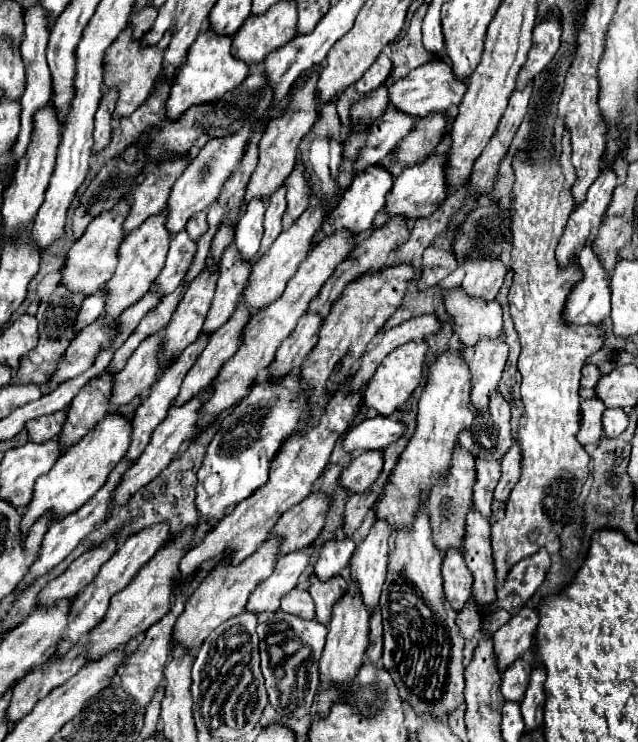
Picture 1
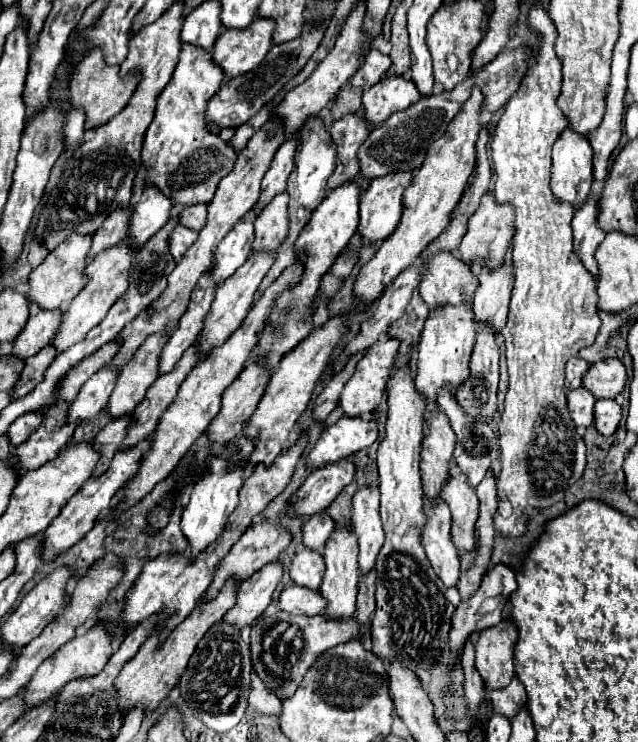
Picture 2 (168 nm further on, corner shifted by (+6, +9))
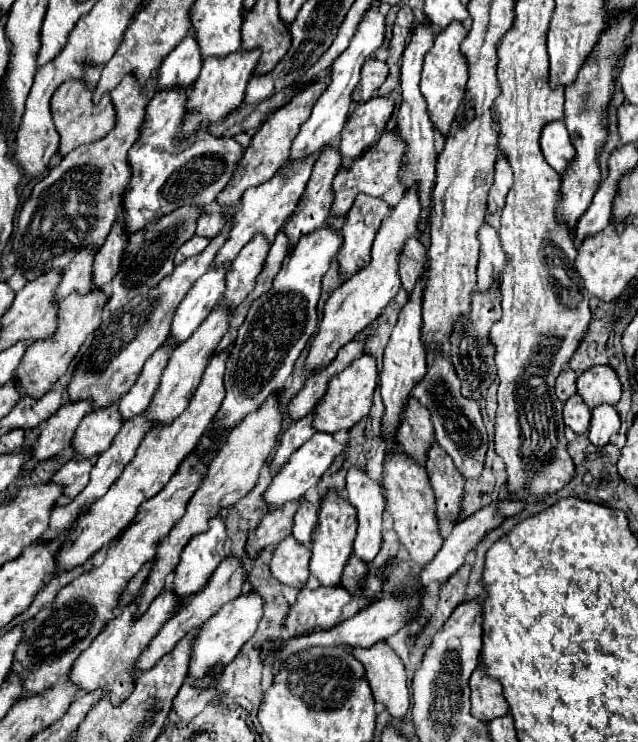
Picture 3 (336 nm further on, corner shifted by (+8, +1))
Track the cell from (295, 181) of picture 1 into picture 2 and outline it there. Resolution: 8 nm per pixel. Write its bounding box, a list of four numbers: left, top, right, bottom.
[252,192,288,252]

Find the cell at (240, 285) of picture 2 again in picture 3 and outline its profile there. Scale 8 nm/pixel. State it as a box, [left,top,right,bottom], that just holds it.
[146,308,230,426]

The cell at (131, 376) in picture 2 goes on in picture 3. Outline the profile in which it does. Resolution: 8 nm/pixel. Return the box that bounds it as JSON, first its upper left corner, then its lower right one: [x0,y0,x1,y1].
[72,404,122,460]

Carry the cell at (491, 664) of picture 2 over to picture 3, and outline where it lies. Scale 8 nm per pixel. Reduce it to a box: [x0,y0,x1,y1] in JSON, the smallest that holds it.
[470,666,508,722]

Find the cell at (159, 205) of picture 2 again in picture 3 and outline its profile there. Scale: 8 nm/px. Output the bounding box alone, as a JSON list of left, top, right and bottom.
[92,220,128,288]

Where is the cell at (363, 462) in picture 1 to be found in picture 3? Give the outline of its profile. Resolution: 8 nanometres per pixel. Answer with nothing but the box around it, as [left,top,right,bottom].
[246,502,298,558]

